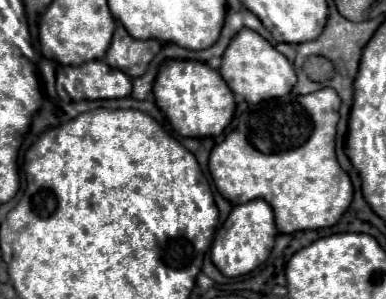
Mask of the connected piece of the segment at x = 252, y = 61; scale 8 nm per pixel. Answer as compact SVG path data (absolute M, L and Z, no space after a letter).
M241 29L233 37L227 51L223 53L223 63L219 67L219 73L221 77L225 77L225 83L233 89L233 93L245 98L251 105L257 105L273 97L283 97L297 83L297 75L287 57L281 55L269 41L265 41L259 33L251 29Z

